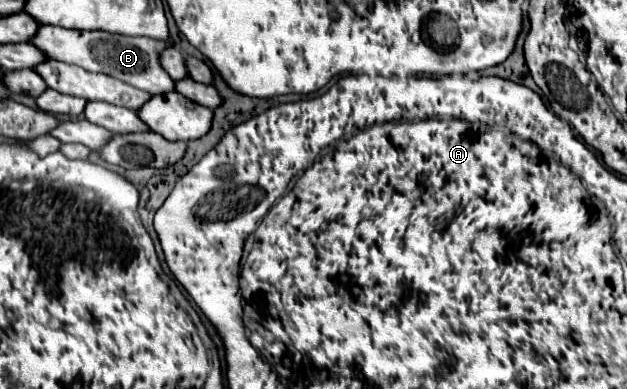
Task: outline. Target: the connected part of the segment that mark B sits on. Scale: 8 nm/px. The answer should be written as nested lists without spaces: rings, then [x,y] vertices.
[[[42,25],[30,43],[38,45],[38,49],[44,49],[44,53],[50,59],[64,61],[64,63],[76,63],[94,73],[106,73],[132,87],[148,91],[152,95],[176,91],[174,79],[168,77],[168,73],[164,73],[160,65],[162,51],[174,47],[172,37],[168,41],[156,41],[148,37],[112,35],[106,31],[74,31],[74,29],[54,27],[54,25]]]

